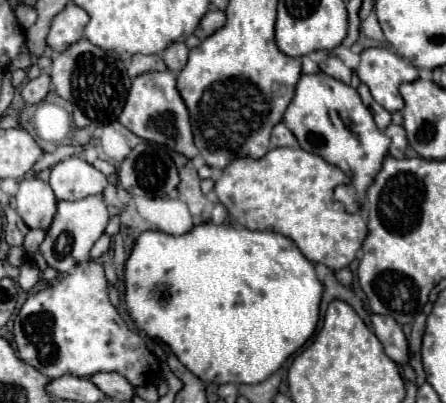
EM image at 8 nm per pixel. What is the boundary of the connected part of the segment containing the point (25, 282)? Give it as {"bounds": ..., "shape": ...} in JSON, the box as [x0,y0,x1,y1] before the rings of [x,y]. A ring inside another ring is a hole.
{"bounds":[18,263,40,291],"shape":[[[24,263],[20,267],[20,275],[18,275],[18,283],[22,287],[22,291],[32,291],[34,285],[40,281],[40,271],[36,265],[30,265],[30,263]]]}

